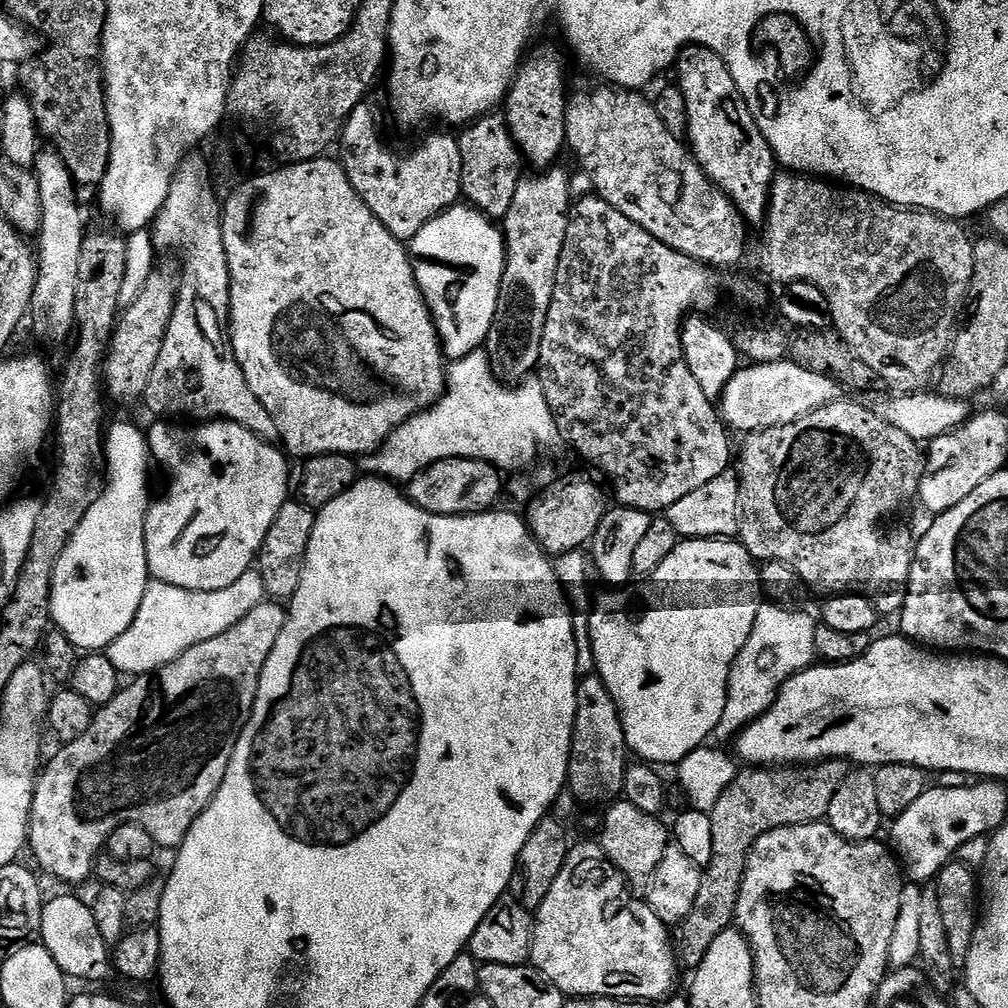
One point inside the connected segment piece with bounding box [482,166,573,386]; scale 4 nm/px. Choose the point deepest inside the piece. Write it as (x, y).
(534, 232)

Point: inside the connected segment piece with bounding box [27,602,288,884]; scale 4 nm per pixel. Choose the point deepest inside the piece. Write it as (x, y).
(155, 756)

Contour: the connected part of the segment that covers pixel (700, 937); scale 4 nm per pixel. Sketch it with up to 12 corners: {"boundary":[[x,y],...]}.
{"boundary":[[842,760],[748,766],[712,807],[714,858],[684,919],[695,970],[736,918],[758,838],[819,824]]}

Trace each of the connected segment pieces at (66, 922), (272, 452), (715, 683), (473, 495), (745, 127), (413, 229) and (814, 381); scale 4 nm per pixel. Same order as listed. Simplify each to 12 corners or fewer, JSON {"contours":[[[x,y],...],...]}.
{"contours":[[[51,897],[40,933],[67,977],[102,982],[114,965],[87,901]],[[229,420],[146,432],[172,479],[148,570],[222,590],[289,503],[289,457]],[[684,538],[599,593],[590,642],[629,749],[715,733],[762,603],[735,539]],[[465,456],[439,460],[406,485],[431,516],[487,512],[502,473]],[[678,57],[687,143],[749,225],[776,156],[726,62]],[[371,103],[338,159],[401,242],[461,203],[462,150],[432,136],[399,160]],[[783,359],[736,371],[718,412],[739,434],[833,404],[830,378]]]}

